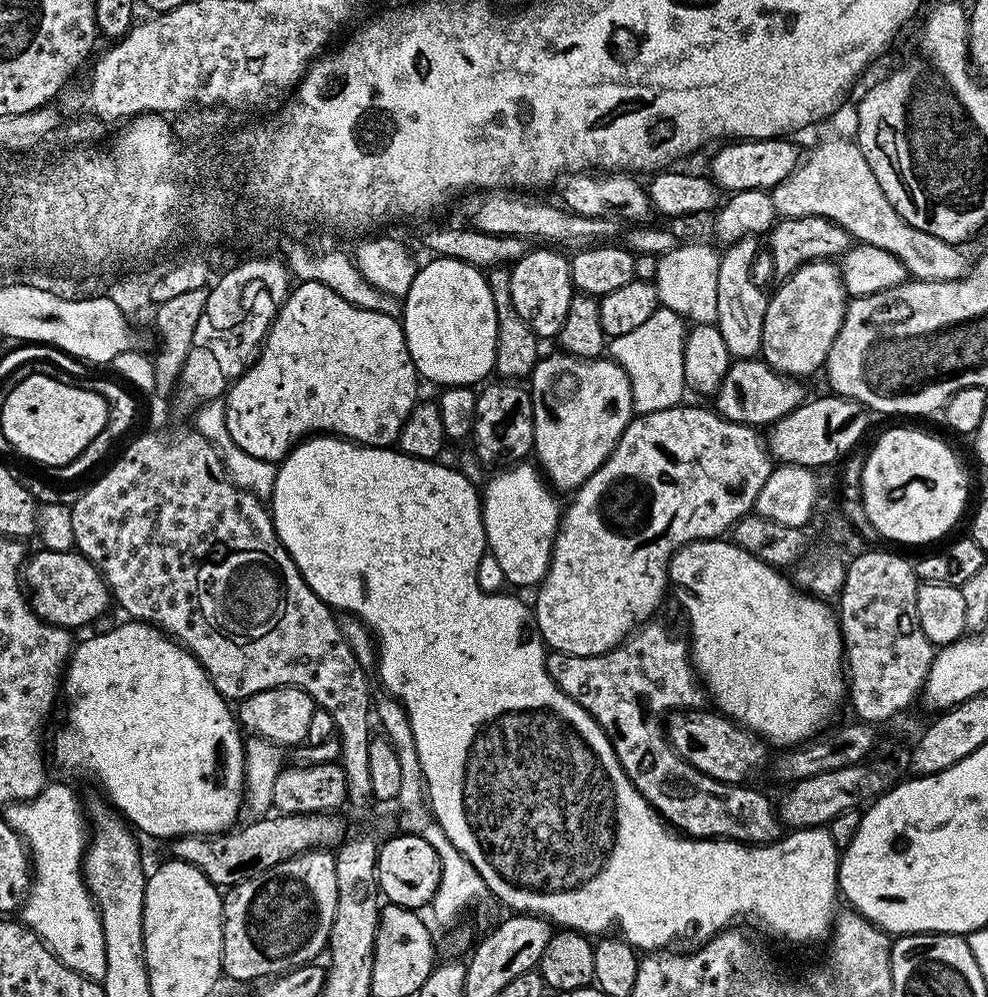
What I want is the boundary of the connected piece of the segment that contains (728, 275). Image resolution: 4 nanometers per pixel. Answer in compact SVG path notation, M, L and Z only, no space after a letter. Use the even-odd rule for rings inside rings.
M753 235L744 236L727 245L721 253L717 279L716 325L731 357L753 359L759 355L762 326L768 309L769 295L752 280L752 264L758 252L757 240Z

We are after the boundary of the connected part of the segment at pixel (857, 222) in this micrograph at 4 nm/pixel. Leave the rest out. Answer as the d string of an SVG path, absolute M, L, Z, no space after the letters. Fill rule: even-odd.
M831 138L817 152L803 157L802 163L791 176L785 178L777 188L771 189L772 205L781 217L793 216L825 216L842 226L853 241L878 246L878 250L886 250L894 254L904 264L905 273L918 280L961 280L970 271L970 260L960 253L961 249L954 244L942 242L942 238L934 238L934 234L926 234L926 230L918 230L910 226L890 206L890 198L882 194L882 186L878 186L878 178L874 178L874 170L870 170L870 162L862 154L859 144L851 139Z

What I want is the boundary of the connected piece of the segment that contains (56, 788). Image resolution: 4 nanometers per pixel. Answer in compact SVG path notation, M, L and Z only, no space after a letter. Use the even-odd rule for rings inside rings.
M49 782L35 800L8 805L3 809L2 818L24 838L34 865L34 875L22 905L23 923L43 940L63 964L70 966L70 970L91 980L103 981L106 950L100 914L82 875L86 851L86 816L82 804L80 808L76 801L75 790L68 784Z

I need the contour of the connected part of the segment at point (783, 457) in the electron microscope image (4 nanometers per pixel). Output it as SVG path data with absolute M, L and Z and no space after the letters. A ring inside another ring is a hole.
M827 394L817 400L805 399L790 414L786 414L766 432L766 443L773 461L797 464L803 468L820 470L823 464L832 464L857 447L868 428L869 409L845 396Z

